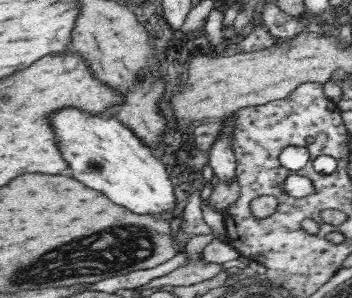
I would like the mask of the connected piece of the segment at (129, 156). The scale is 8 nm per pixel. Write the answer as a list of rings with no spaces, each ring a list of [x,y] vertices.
[[[75,108],[53,114],[51,122],[63,158],[73,170],[73,178],[111,198],[111,202],[129,208],[135,214],[160,216],[173,212],[175,188],[169,170],[129,127],[114,117],[103,120]]]

